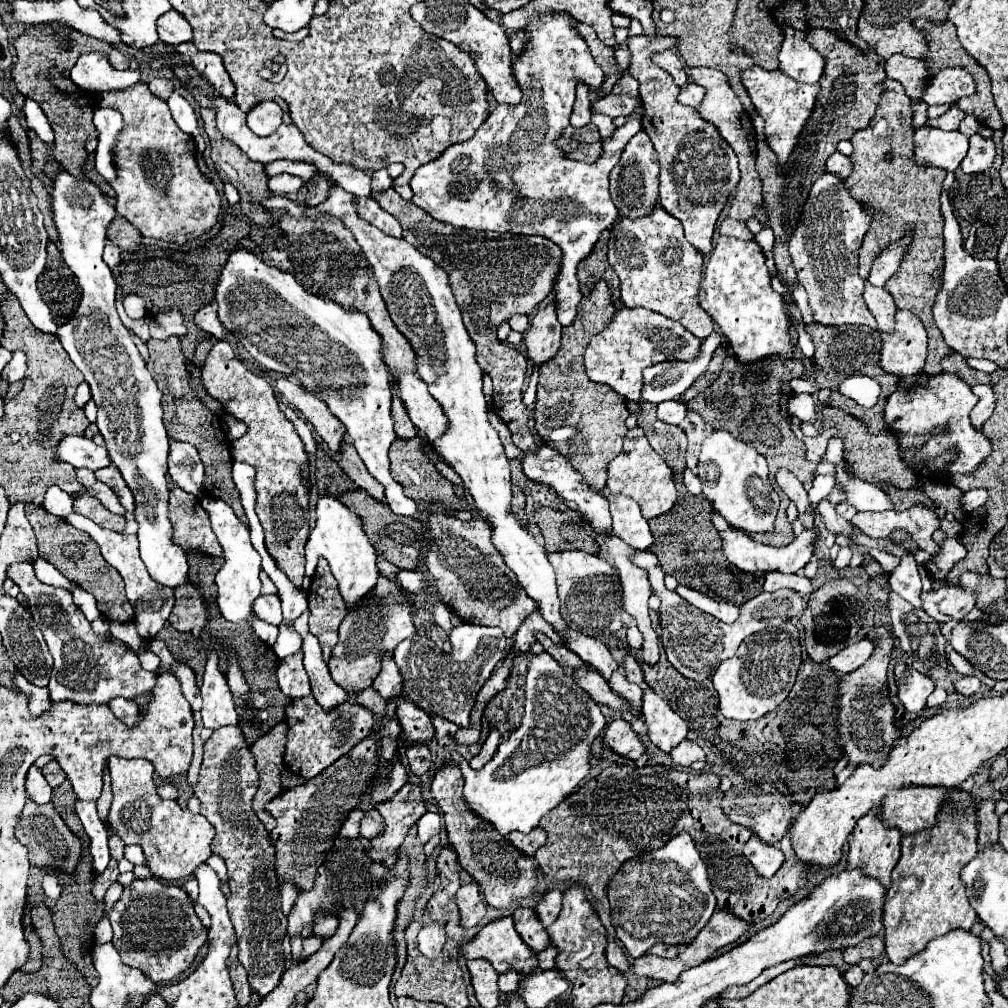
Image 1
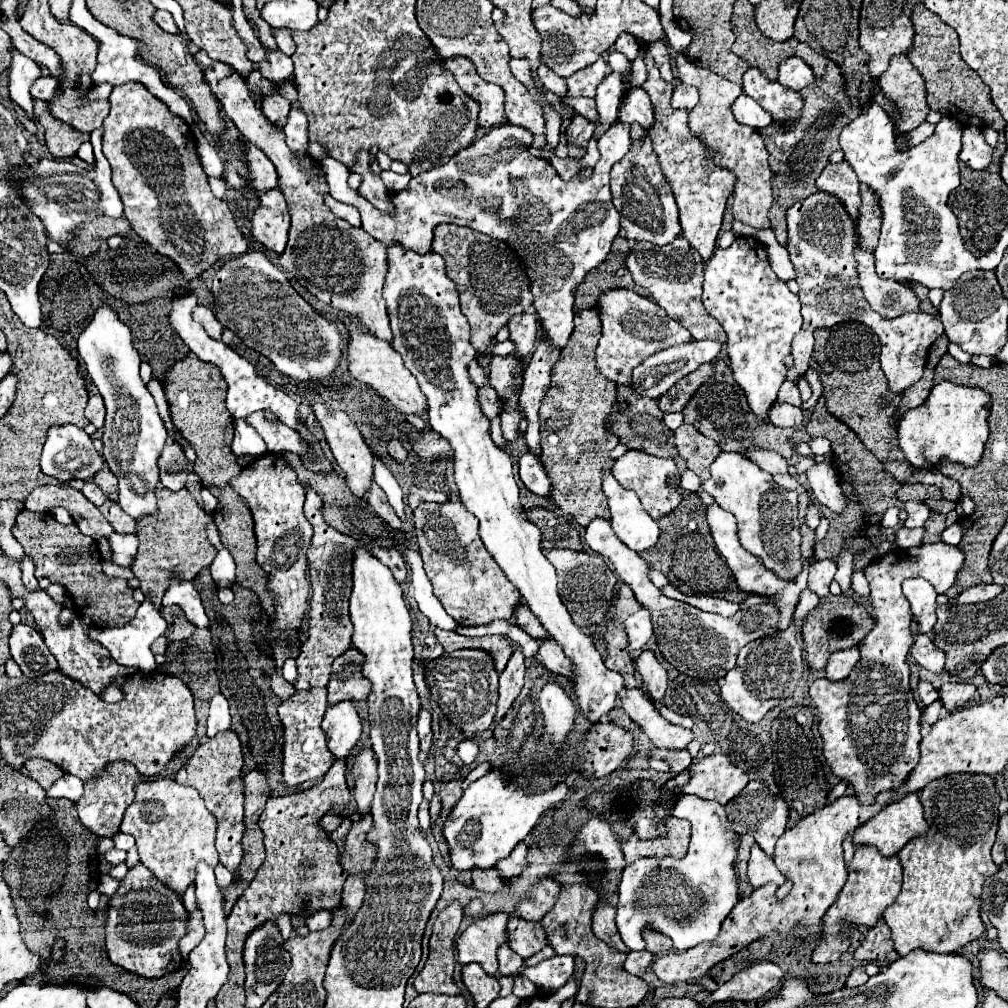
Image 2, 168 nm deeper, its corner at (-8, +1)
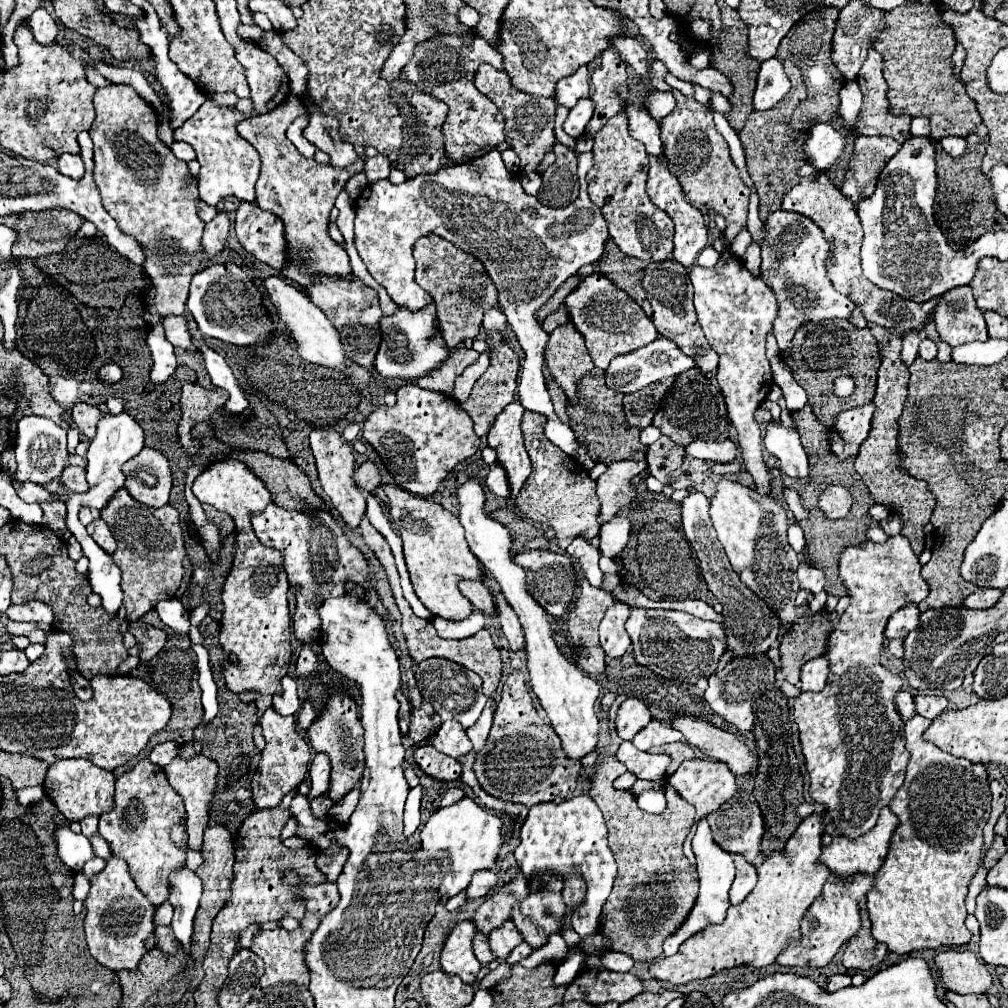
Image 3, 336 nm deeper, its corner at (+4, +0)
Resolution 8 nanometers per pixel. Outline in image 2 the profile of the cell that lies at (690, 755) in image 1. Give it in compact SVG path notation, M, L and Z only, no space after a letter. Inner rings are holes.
M639 688L625 690L623 710L649 736L649 740L659 748L683 750L693 740L691 730L685 730L681 726L673 726L673 724L665 722Z

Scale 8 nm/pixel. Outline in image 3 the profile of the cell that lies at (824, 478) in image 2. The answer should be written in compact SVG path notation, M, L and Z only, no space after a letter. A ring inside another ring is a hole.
M775 421L767 425L767 435L763 439L765 449L777 457L779 469L793 479L809 479L809 459L799 441L799 433L777 425Z

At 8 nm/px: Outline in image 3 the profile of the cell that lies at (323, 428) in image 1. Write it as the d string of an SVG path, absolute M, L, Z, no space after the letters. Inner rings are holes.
M319 427L311 431L309 437L309 445L315 457L315 465L317 465L317 473L319 473L319 483L323 487L323 491L329 495L333 507L341 513L343 521L355 529L365 513L365 495L361 493L361 489L355 483L355 455L353 455L353 447L343 439L341 433L337 433L333 427Z

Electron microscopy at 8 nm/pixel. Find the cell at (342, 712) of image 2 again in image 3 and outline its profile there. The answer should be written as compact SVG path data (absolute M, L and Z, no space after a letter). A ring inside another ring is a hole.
M315 753L311 765L309 765L309 777L311 777L311 791L309 797L319 797L329 789L329 773L331 763L327 753Z

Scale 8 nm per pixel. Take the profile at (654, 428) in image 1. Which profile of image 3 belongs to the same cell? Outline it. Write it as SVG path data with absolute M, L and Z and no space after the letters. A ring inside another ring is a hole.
M593 369L593 373L585 379L581 379L581 401L579 405L567 405L569 413L569 427L577 433L577 439L589 445L589 453L593 461L603 461L609 465L611 461L621 461L621 459L645 459L647 447L641 445L639 441L639 427L629 427L625 421L625 409L623 409L623 395L611 391L605 385L603 371Z

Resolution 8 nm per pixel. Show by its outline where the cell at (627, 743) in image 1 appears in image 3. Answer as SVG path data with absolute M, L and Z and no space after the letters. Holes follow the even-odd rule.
M513 671L503 685L489 739L477 753L473 771L489 795L503 801L523 803L527 807L565 799L577 785L577 777L581 775L581 761L569 759L565 755L557 733L537 713L527 689L525 675L519 671Z

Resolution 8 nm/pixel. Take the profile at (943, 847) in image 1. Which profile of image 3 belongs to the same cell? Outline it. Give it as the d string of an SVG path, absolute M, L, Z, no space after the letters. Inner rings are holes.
M921 715L905 721L905 747L911 759L905 783L889 803L901 823L893 833L883 867L875 873L875 887L867 895L871 933L897 955L969 943L965 897L981 865L983 827L991 813L985 765L957 759L923 741L921 733L929 723Z

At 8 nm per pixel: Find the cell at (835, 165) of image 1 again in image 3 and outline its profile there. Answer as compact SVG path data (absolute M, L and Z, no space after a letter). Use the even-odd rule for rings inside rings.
M813 173L809 177L803 177L799 185L795 185L783 199L785 211L797 211L801 215L811 217L825 229L825 237L829 237L831 243L831 257L829 257L829 279L833 279L833 287L855 301L855 305L861 309L865 319L869 323L877 323L883 327L895 327L895 329L923 329L923 323L933 313L935 301L915 303L909 299L899 297L893 291L885 291L877 285L873 285L861 271L859 263L859 249L863 239L861 221L857 217L857 211L853 207L855 203L841 193L841 189L825 175L825 173Z

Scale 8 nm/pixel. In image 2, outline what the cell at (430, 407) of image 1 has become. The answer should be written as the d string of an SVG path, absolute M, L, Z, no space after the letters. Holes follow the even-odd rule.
M339 314L339 320L345 324L347 334L349 334L349 344L347 344L347 352L345 352L349 374L355 380L363 382L365 386L377 390L381 396L385 396L385 400L391 406L395 406L399 412L425 416L427 414L427 400L421 394L415 376L405 368L405 364L401 362L401 356L391 348L391 344L375 338L373 334L367 334L359 322L351 320L349 314Z

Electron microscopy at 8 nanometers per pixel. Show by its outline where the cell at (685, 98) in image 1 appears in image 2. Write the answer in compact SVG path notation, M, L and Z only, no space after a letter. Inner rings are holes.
M677 84L671 96L671 104L673 108L683 108L683 110L691 110L699 100L697 88L687 86L687 84Z

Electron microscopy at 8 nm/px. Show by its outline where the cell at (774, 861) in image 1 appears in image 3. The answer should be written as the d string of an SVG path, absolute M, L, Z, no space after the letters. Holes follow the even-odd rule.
M741 853L735 855L735 867L737 867L737 875L729 891L731 905L741 903L747 897L747 893L753 891L753 887L757 885L757 869L751 863L747 863Z

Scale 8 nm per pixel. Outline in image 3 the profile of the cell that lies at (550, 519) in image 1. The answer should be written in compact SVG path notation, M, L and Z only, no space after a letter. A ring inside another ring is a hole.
M497 509L491 513L493 519L503 521L509 529L513 529L513 551L531 551L531 549L549 549L549 539L545 537L545 531L535 527L529 519L519 517L511 509Z

